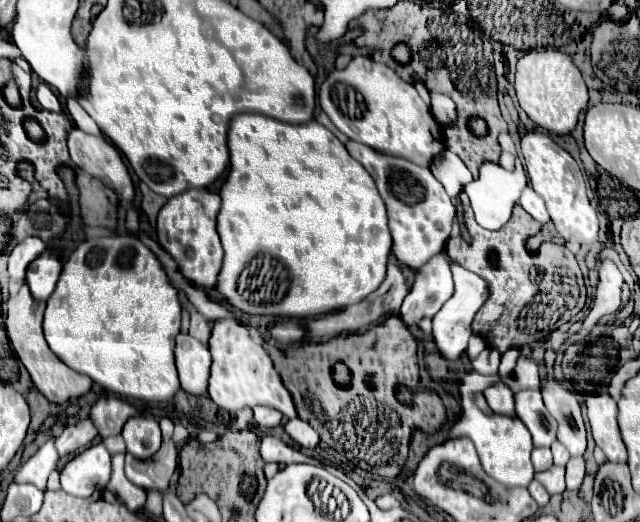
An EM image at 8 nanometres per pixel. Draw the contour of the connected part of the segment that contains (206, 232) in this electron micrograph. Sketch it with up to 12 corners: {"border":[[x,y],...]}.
{"border":[[172,196],[158,242],[202,292],[216,288],[220,196]]}

